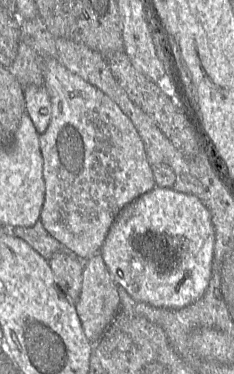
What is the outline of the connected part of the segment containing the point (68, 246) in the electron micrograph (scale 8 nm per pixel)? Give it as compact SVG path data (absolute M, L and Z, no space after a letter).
M57 58L44 59L42 71L44 87L46 88L51 100L52 117L48 129L43 134L39 135L41 155L43 159L43 178L45 182L45 200L40 220L46 231L63 245L64 250L74 253L80 259L88 259L94 254L100 253L100 249L104 244L107 234L120 212L140 196L153 190L156 187L156 183L142 139L131 120L122 112L113 100L80 76L69 71L58 61Z

